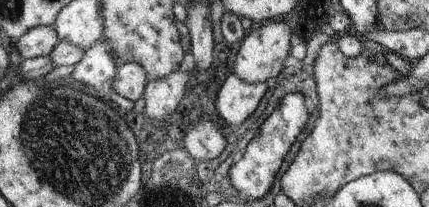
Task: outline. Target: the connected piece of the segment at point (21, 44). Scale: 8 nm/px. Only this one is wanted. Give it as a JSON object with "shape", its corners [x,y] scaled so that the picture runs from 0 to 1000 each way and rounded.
{"shape":[[[86,130],[70,145],[51,184],[42,184],[40,237],[56,285],[82,285],[96,271],[114,271],[131,242],[140,179],[131,140],[119,130]]]}

